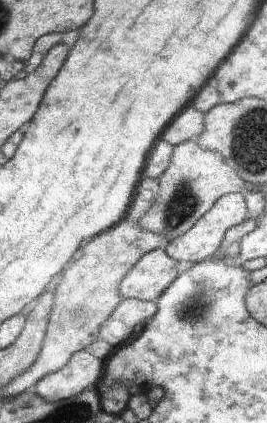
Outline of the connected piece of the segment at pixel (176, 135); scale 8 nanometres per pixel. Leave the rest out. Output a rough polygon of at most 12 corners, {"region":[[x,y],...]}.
{"region":[[182,110],[162,134],[174,147],[204,132],[204,112]]}

